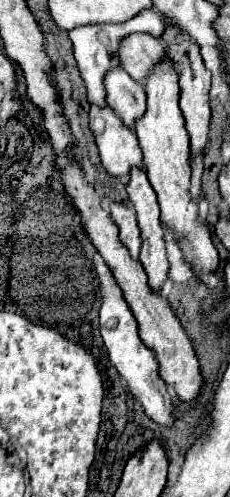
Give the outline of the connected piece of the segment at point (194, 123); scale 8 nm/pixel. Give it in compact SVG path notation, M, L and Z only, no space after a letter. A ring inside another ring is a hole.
M169 26L169 30L165 30L163 40L167 42L167 54L169 58L173 58L173 62L177 62L177 70L179 70L179 86L181 86L181 112L185 116L187 122L187 132L191 136L191 162L203 154L207 140L209 140L209 120L211 120L211 108L209 108L209 86L211 86L211 72L205 70L203 60L199 56L199 48L195 44L191 44L185 38L179 38L177 30L173 26Z

